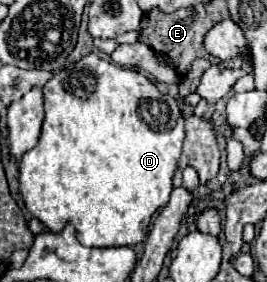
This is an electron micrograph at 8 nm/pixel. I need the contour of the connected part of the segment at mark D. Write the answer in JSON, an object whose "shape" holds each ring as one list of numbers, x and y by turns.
{"shape":[[88,53,74,65,58,71,52,75,52,79,44,85,44,123,42,123,42,135,30,151,26,151,20,159,20,195,24,199,26,209,42,221,42,225,50,231,62,231,64,225,70,221,76,227,78,241,82,245,92,247,114,247,114,245,136,245,146,239,150,217,156,209,164,207,170,199,172,191,172,175,176,171,176,163,182,153,182,141,184,141,184,117,180,113,180,107,174,97,168,97,158,91,158,87,140,71,120,67,108,59,98,57,96,53]]}

